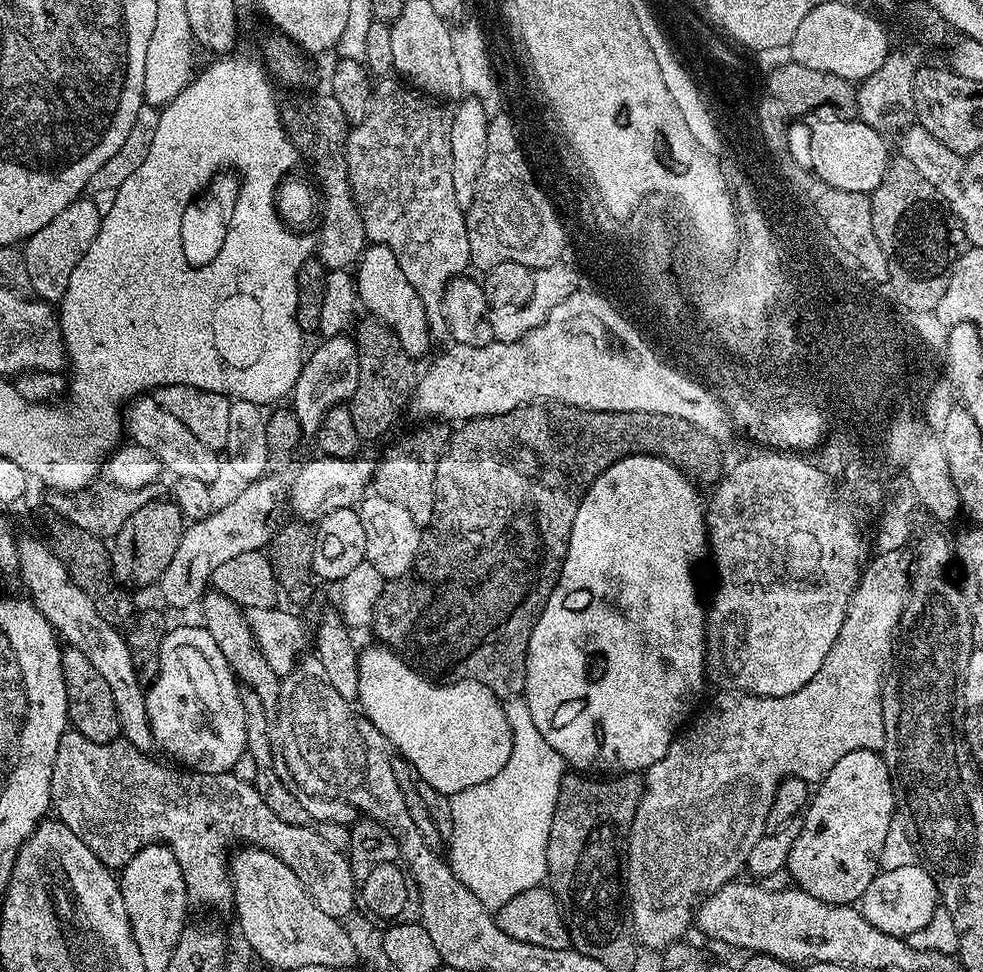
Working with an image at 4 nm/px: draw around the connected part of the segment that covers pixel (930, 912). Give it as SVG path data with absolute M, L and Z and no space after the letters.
M919 863L901 866L899 870L881 870L876 873L874 882L866 886L860 896L858 907L872 928L882 930L891 936L905 938L922 930L935 918L940 904L940 891L927 868Z

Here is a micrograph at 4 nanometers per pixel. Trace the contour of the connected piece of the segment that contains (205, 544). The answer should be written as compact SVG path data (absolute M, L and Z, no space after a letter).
M265 474L259 480L243 485L244 489L229 504L215 509L211 516L197 519L185 527L182 542L178 542L178 550L174 550L174 558L170 558L170 566L160 575L158 589L160 596L172 608L188 608L199 605L200 597L206 591L214 570L230 562L230 558L238 558L238 554L250 554L267 549L268 543L276 533L278 519L276 515L280 507L285 507L290 496L290 484L280 476Z

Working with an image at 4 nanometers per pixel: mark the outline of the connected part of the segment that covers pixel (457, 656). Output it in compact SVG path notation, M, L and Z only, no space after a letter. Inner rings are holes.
M537 402L526 404L523 408L515 408L501 416L479 416L477 420L465 420L460 428L451 433L448 438L448 449L442 454L436 471L436 501L432 523L420 538L420 553L412 568L399 580L387 581L380 601L376 603L374 629L377 641L383 642L393 650L399 650L410 658L421 673L435 678L440 682L467 682L473 680L485 684L493 694L501 698L511 698L523 693L526 682L526 658L530 646L530 634L536 625L538 610L546 606L550 594L560 577L560 571L566 558L570 530L574 522L574 514L578 514L578 506L588 493L588 487L608 469L614 462L624 456L663 456L681 472L686 470L714 470L716 462L726 462L725 453L716 456L716 448L712 448L712 440L708 436L700 436L696 428L690 428L689 423L682 418L663 416L662 414L646 414L645 412L591 412L585 408L575 408L569 404L555 402ZM688 438L690 452L694 458L688 460Z

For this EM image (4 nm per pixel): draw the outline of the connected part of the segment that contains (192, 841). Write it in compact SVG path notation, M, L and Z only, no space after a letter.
M69 730L65 732L62 742L58 742L58 754L54 758L54 774L52 775L52 806L55 819L61 820L106 867L123 870L136 854L151 844L166 844L171 848L174 858L178 858L178 866L182 866L182 874L186 882L188 899L196 904L229 903L230 896L224 892L200 892L200 876L208 884L225 883L226 856L224 860L224 843L227 840L241 840L239 843L254 848L266 848L270 854L282 858L294 874L298 874L298 882L314 898L324 913L337 918L345 918L357 907L356 883L352 877L352 865L341 849L327 844L316 832L315 827L303 824L282 822L270 806L258 794L255 783L239 780L232 772L206 774L184 770L181 776L155 764L149 755L135 748L129 740L117 738L108 744L99 744L86 738L81 732Z

